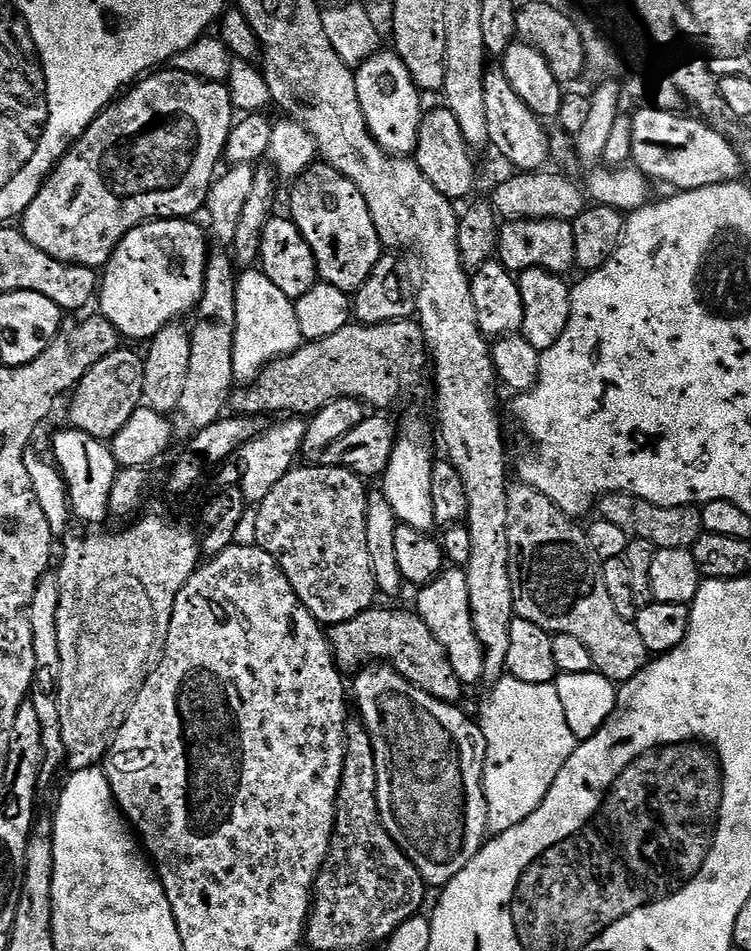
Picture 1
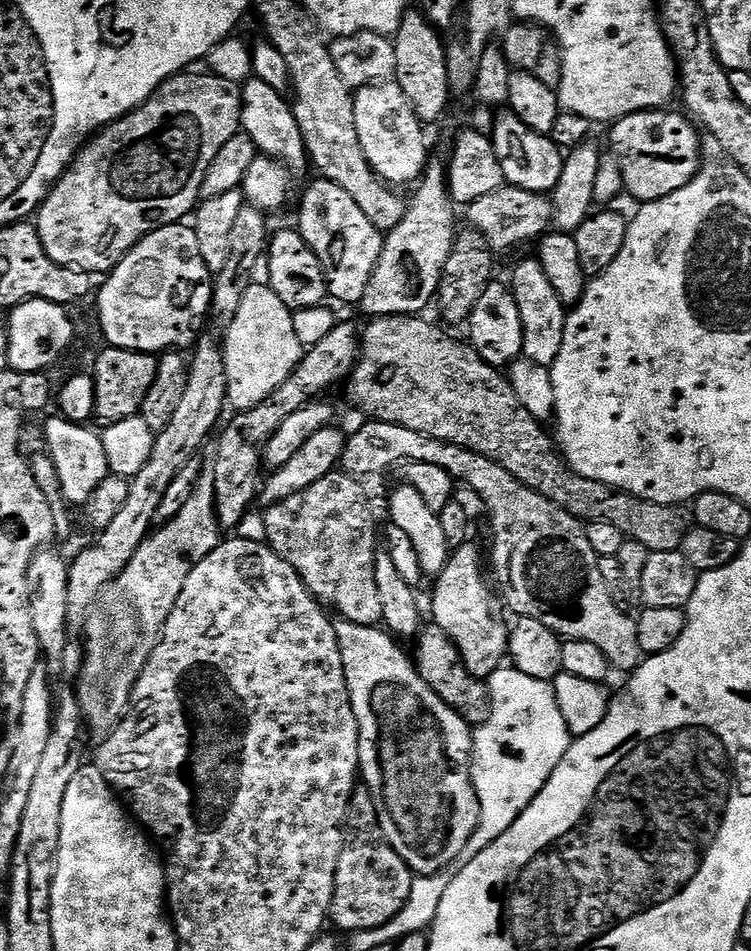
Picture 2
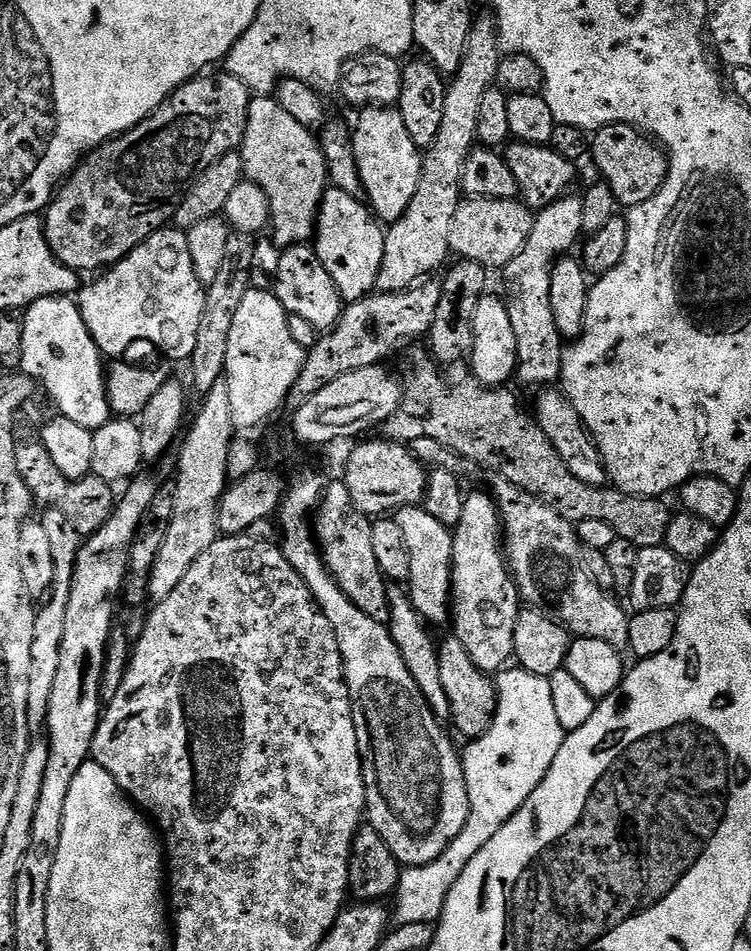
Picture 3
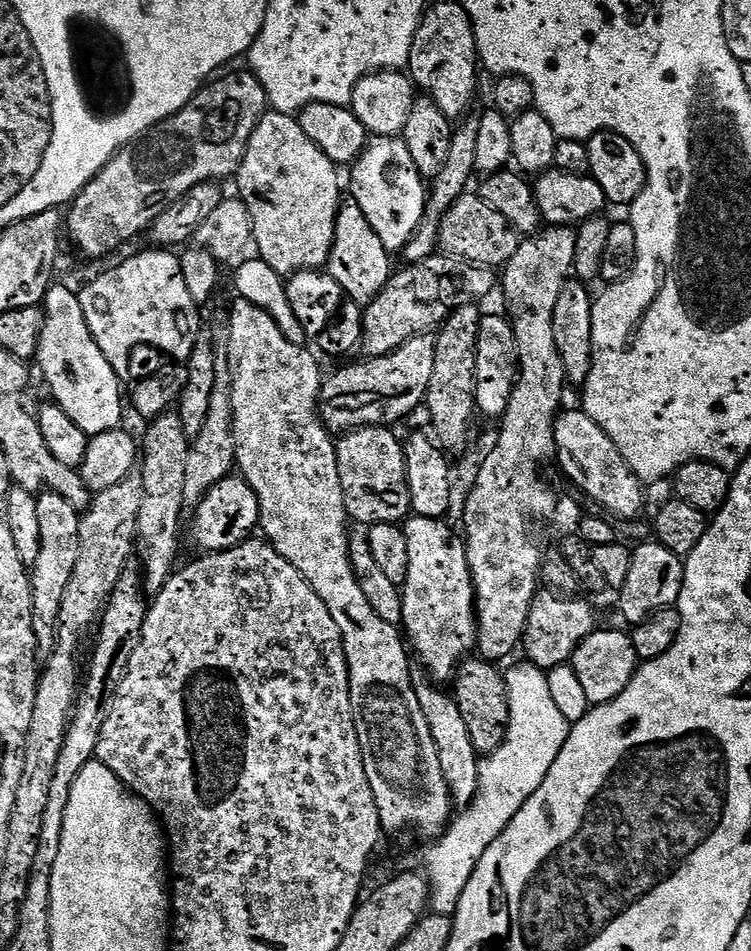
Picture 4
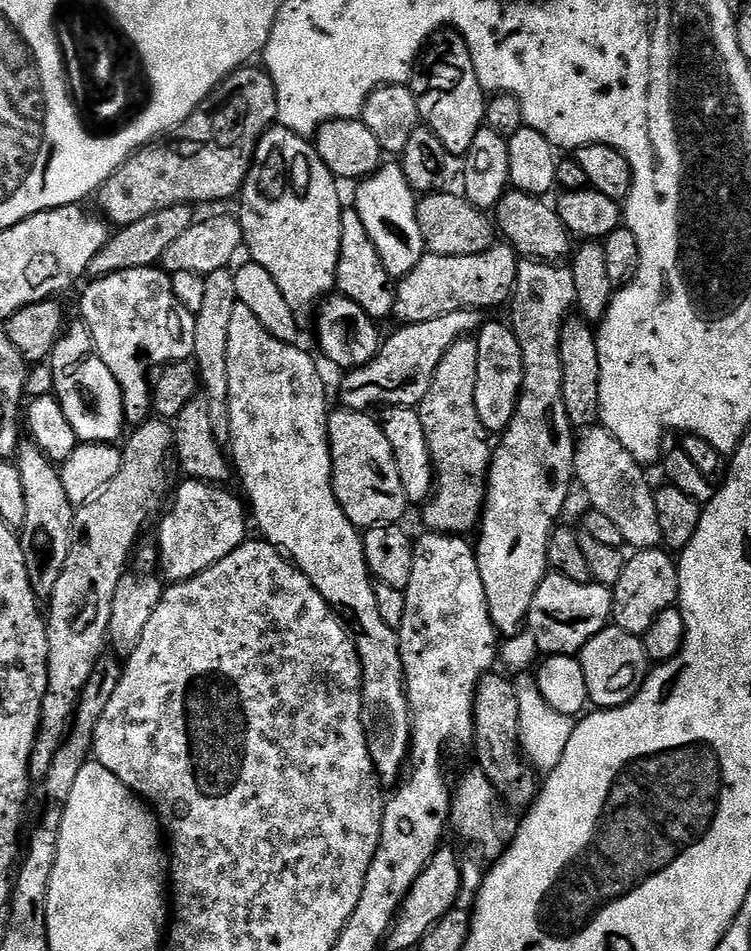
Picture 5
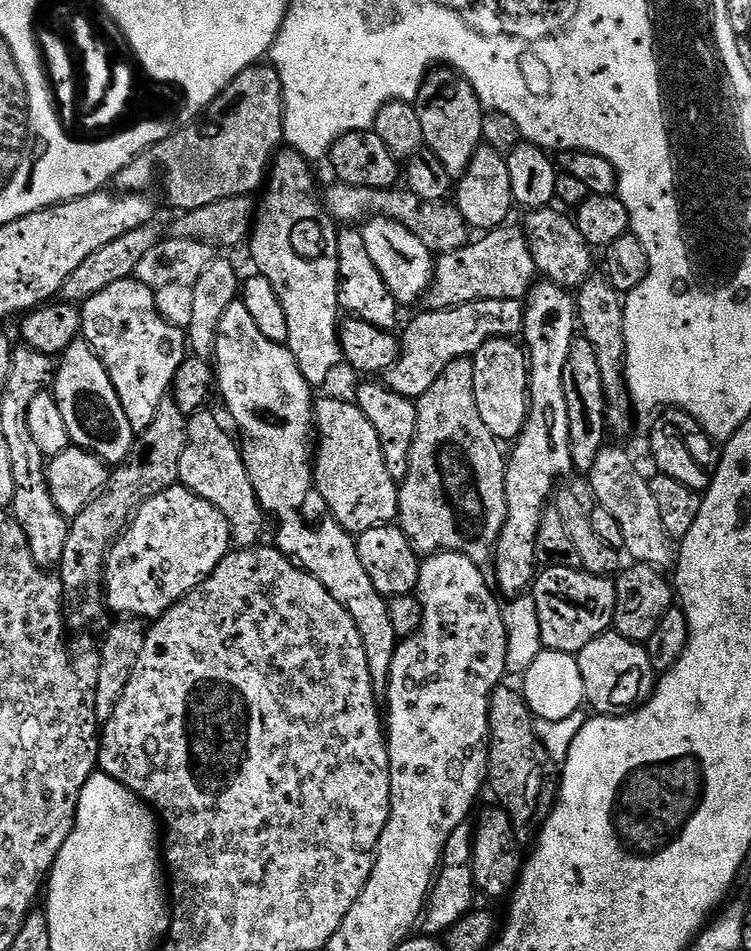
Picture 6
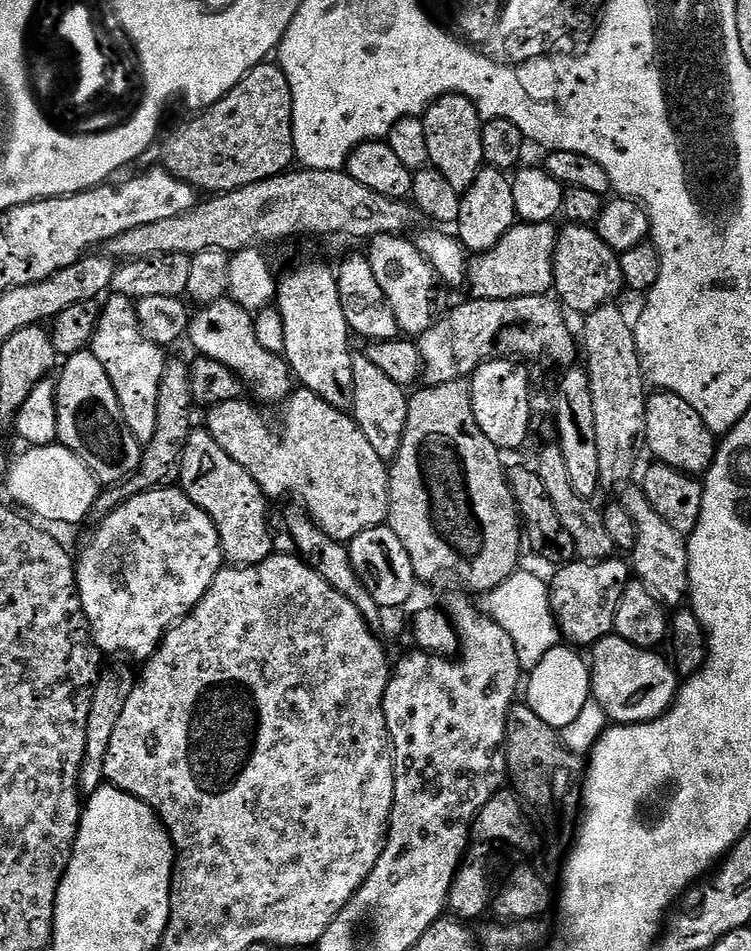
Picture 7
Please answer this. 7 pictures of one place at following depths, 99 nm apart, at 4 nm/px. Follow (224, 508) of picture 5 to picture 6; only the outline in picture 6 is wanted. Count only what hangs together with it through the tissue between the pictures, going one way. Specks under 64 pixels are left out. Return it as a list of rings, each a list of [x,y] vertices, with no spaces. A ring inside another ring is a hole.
[[[183,486],[167,488],[166,490],[162,490],[162,494],[154,494],[154,498],[146,501],[146,503],[132,515],[131,520],[128,522],[128,527],[125,528],[124,533],[114,541],[112,549],[108,552],[108,561],[104,563],[104,599],[109,613],[115,614],[120,618],[139,618],[144,622],[151,622],[158,619],[162,614],[166,614],[166,610],[170,610],[170,606],[174,606],[186,594],[193,592],[193,590],[216,569],[218,562],[222,562],[222,558],[228,556],[232,547],[230,522],[226,522],[226,514],[222,514],[222,510],[218,510],[218,506],[210,506],[210,502],[206,502],[206,498],[198,498],[198,494],[194,494],[189,488]]]

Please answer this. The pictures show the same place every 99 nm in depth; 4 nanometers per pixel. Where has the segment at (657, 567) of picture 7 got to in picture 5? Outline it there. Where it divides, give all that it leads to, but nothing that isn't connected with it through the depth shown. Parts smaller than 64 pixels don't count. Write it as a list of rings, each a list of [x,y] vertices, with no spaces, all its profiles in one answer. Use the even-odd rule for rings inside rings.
[[[602,426],[586,428],[579,433],[576,441],[575,479],[579,487],[580,484],[584,487],[584,492],[592,503],[589,505],[595,511],[608,515],[618,525],[625,545],[632,550],[654,548],[661,543],[658,510],[654,510],[654,488],[653,485],[648,485],[644,472],[645,469],[632,457],[630,450],[626,450],[626,446],[622,446],[622,442],[618,442],[618,438],[614,438]]]

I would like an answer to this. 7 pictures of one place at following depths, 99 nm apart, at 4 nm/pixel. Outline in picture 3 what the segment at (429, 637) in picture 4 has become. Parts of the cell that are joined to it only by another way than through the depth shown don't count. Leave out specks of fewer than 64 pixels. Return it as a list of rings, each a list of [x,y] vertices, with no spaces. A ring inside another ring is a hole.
[[[423,506],[402,508],[394,518],[406,537],[406,550],[410,550],[410,578],[406,591],[412,597],[412,604],[429,625],[447,625],[452,602],[452,532],[442,526],[438,518],[430,518]]]

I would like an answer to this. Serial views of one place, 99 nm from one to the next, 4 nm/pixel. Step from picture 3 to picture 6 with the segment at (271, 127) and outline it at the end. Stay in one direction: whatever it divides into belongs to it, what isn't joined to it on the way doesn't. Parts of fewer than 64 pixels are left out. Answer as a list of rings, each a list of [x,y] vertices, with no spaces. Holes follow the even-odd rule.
[[[284,146],[277,151],[272,158],[272,163],[268,169],[266,177],[266,187],[263,189],[262,197],[264,201],[259,201],[258,215],[252,225],[252,235],[250,237],[250,245],[252,244],[252,260],[256,263],[255,271],[259,275],[266,278],[266,282],[270,282],[270,286],[274,286],[274,294],[278,294],[278,302],[282,302],[282,310],[286,314],[286,334],[288,335],[287,346],[290,354],[294,354],[294,362],[298,362],[298,370],[302,370],[302,378],[306,378],[306,382],[313,386],[324,384],[332,376],[332,371],[336,367],[341,367],[344,355],[342,354],[342,346],[340,345],[340,325],[342,323],[342,309],[340,306],[340,275],[338,274],[338,231],[337,221],[326,214],[325,205],[316,197],[316,180],[312,177],[313,165],[302,154],[298,154],[294,149]]]

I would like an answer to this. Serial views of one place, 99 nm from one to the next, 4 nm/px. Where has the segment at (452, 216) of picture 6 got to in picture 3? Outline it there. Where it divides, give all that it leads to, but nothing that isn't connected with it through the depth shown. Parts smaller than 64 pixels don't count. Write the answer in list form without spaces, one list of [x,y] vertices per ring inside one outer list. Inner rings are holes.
[[[485,196],[461,199],[450,222],[450,246],[460,260],[473,260],[489,270],[502,270],[526,246],[536,221],[533,209],[519,199],[491,200]]]

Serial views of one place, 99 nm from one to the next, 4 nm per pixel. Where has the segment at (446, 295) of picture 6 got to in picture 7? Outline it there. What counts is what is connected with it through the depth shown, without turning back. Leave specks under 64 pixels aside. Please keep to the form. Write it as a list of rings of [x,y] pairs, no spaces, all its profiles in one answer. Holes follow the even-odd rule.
[[[517,222],[509,232],[490,250],[473,255],[468,260],[466,288],[469,288],[473,300],[505,300],[506,298],[526,298],[527,296],[546,296],[553,291],[552,274],[556,237],[558,228],[555,223],[525,224]]]

